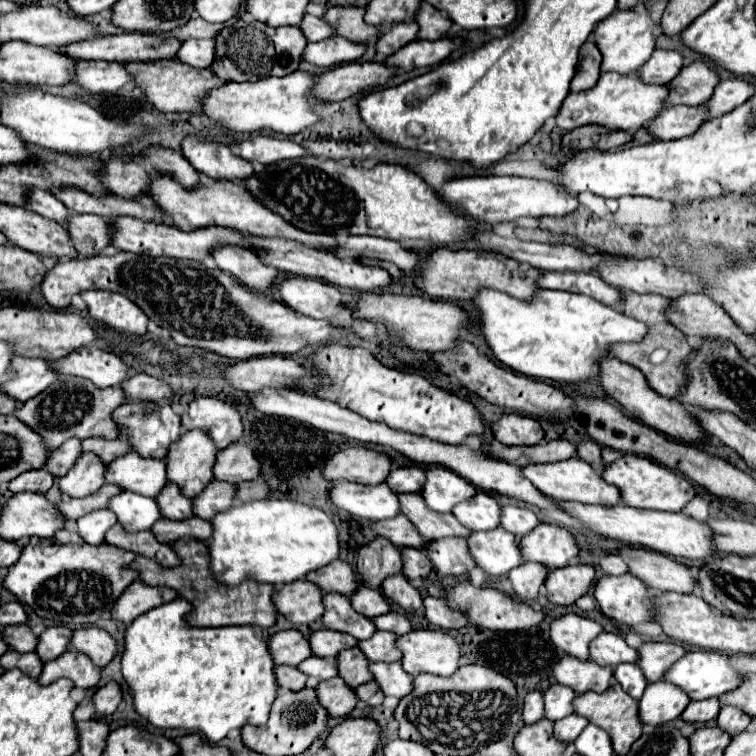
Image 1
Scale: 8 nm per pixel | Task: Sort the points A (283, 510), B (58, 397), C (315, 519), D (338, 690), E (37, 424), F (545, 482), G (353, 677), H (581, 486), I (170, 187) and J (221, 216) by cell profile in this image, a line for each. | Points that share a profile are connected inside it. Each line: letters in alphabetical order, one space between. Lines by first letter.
A C
B E
D
F H
G
I J

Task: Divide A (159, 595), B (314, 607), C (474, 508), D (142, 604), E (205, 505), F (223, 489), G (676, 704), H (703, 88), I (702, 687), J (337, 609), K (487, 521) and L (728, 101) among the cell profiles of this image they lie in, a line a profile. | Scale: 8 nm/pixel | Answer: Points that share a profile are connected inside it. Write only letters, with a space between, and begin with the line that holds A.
A D
B
C K
E F
G
H
I
J
L

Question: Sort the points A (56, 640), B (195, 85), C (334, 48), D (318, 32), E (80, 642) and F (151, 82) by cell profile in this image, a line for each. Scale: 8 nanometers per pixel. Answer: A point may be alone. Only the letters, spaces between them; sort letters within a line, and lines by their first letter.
A
B F
C
D
E

